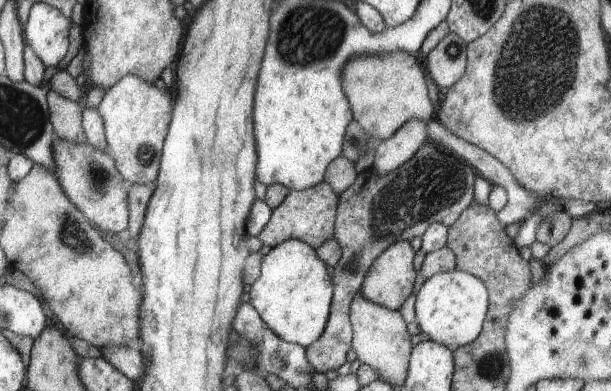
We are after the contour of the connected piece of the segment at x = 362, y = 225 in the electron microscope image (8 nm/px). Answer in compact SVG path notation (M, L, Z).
M427 141L404 164L388 174L377 175L372 168L357 173L356 180L342 194L339 194L340 203L334 238L341 246L342 256L334 267L332 275L332 280L335 282L332 310L323 334L310 347L305 347L308 362L317 372L337 371L346 362L350 342L353 342L353 326L350 326L351 318L348 318L348 314L351 314L352 302L357 293L362 291L364 280L377 257L382 255L391 244L410 241L414 236L422 236L432 223L440 223L447 227L454 224L474 200L472 198L474 180L476 180L476 172L474 172L474 167L468 164L468 161L458 160L446 152L440 152L436 148L436 144Z

